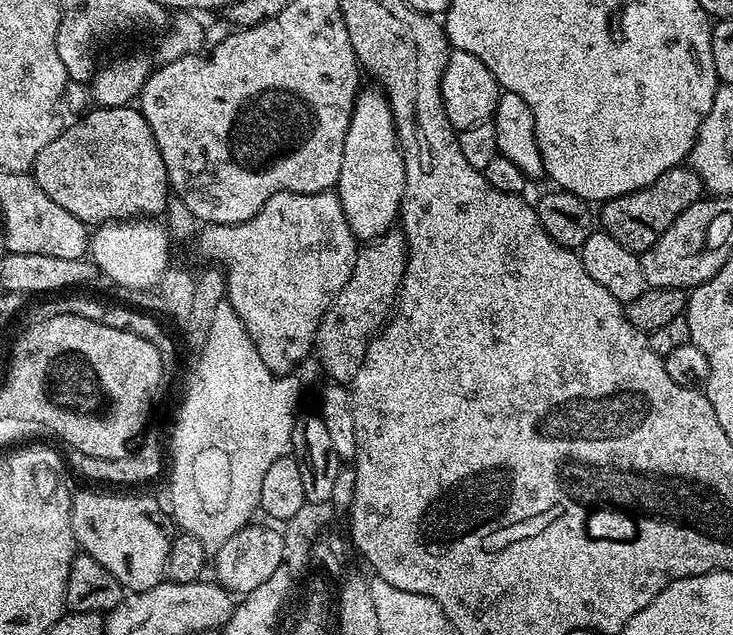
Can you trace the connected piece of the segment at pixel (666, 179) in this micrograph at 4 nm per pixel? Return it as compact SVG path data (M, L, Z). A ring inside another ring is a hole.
M681 166L672 168L666 174L662 174L650 186L642 190L634 190L630 194L620 194L613 200L605 200L598 208L598 224L614 242L622 242L626 250L634 253L645 252L690 206L695 200L701 199L705 195L706 189L697 172L693 172L691 167Z

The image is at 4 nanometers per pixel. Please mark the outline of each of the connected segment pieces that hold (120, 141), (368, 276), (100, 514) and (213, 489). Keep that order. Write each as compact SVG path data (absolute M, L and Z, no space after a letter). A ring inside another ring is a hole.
M93 107L84 120L76 120L65 127L36 155L30 174L46 190L49 198L54 198L62 210L70 210L74 218L89 226L99 226L109 222L119 222L125 218L156 218L165 211L170 193L166 162L154 142L154 134L141 114L139 107L122 108Z
M396 226L376 240L367 241L357 251L354 270L346 286L338 290L316 331L314 356L320 359L329 381L347 385L358 374L366 358L368 343L388 323L396 307L400 288L404 285L407 261L408 239Z
M77 491L72 498L70 522L83 555L102 562L128 592L150 590L165 579L166 558L174 532L165 509L164 512L160 509L154 497Z
M222 299L215 307L213 324L209 328L208 336L202 341L202 347L204 349L201 350L200 357L196 360L196 369L192 372L192 381L189 382L188 389L184 392L184 401L176 412L176 425L172 428L172 512L170 508L170 516L175 527L186 534L194 534L194 538L202 542L202 550L206 550L208 557L212 558L218 550L222 550L222 545L227 540L250 523L255 517L252 515L257 515L262 494L262 478L266 470L270 470L270 465L278 462L278 458L289 455L293 451L292 435L298 417L296 403L300 400L300 384L295 380L297 378L295 375L277 374L268 369L266 362L262 362L262 357L258 354L242 318L238 318L234 306L228 303L227 299Z

